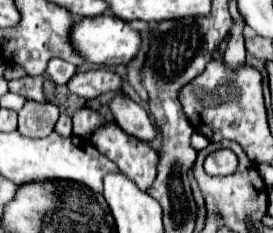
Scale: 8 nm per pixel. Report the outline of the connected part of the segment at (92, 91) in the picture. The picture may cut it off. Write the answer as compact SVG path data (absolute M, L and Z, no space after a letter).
M105 69L79 71L69 79L67 87L71 93L75 93L83 99L95 99L107 91L119 91L121 77L111 73L111 71L105 71Z

